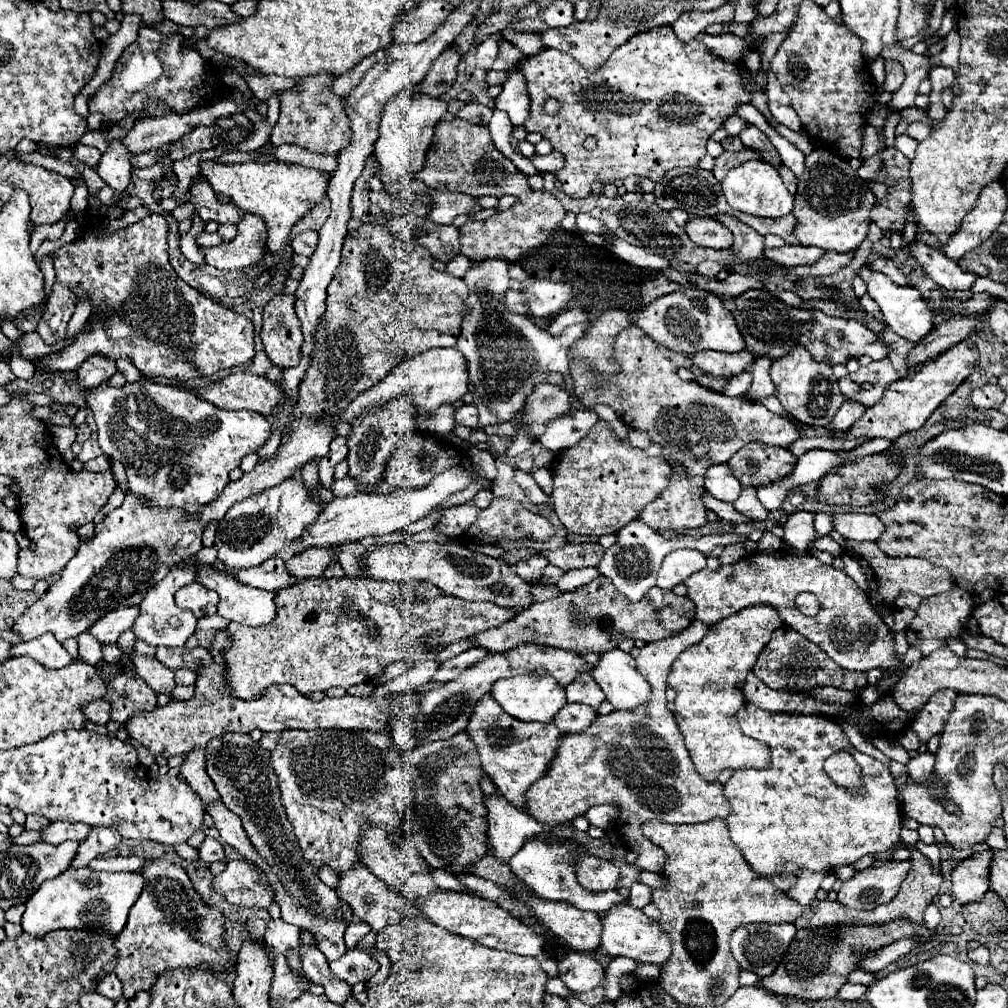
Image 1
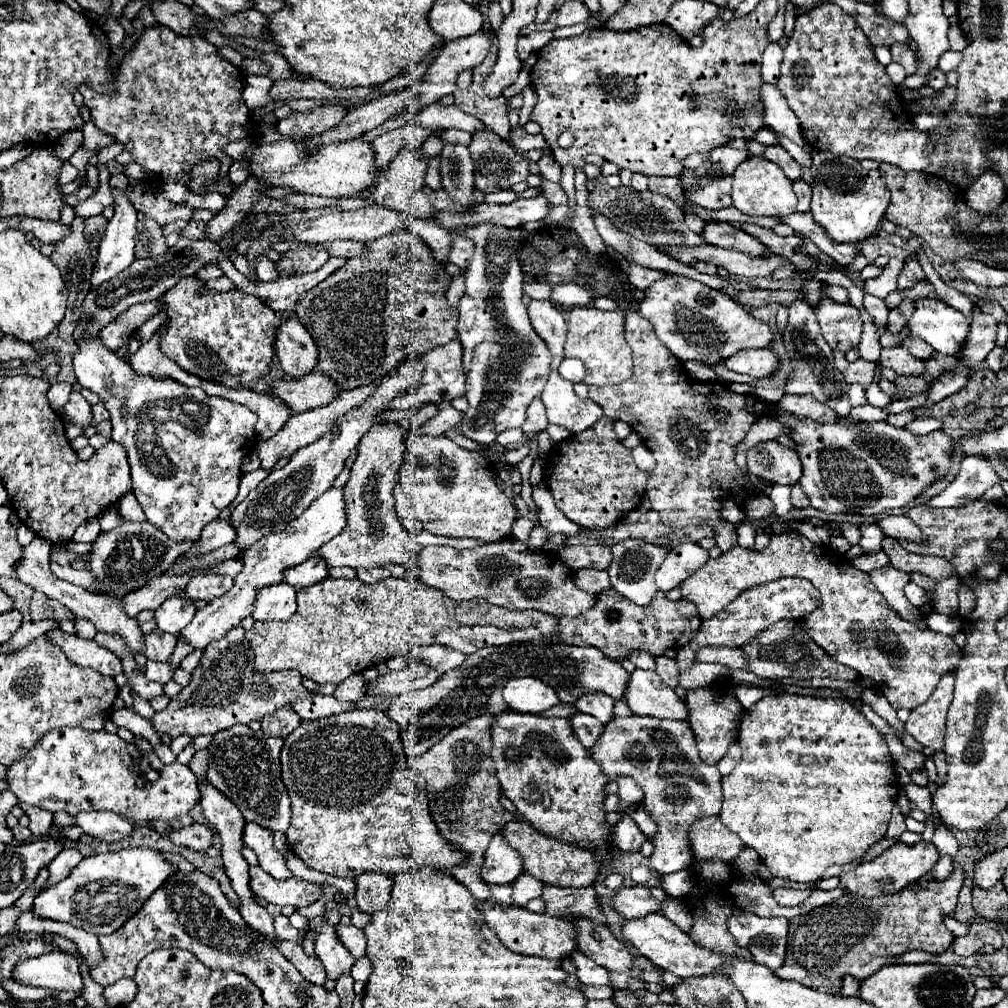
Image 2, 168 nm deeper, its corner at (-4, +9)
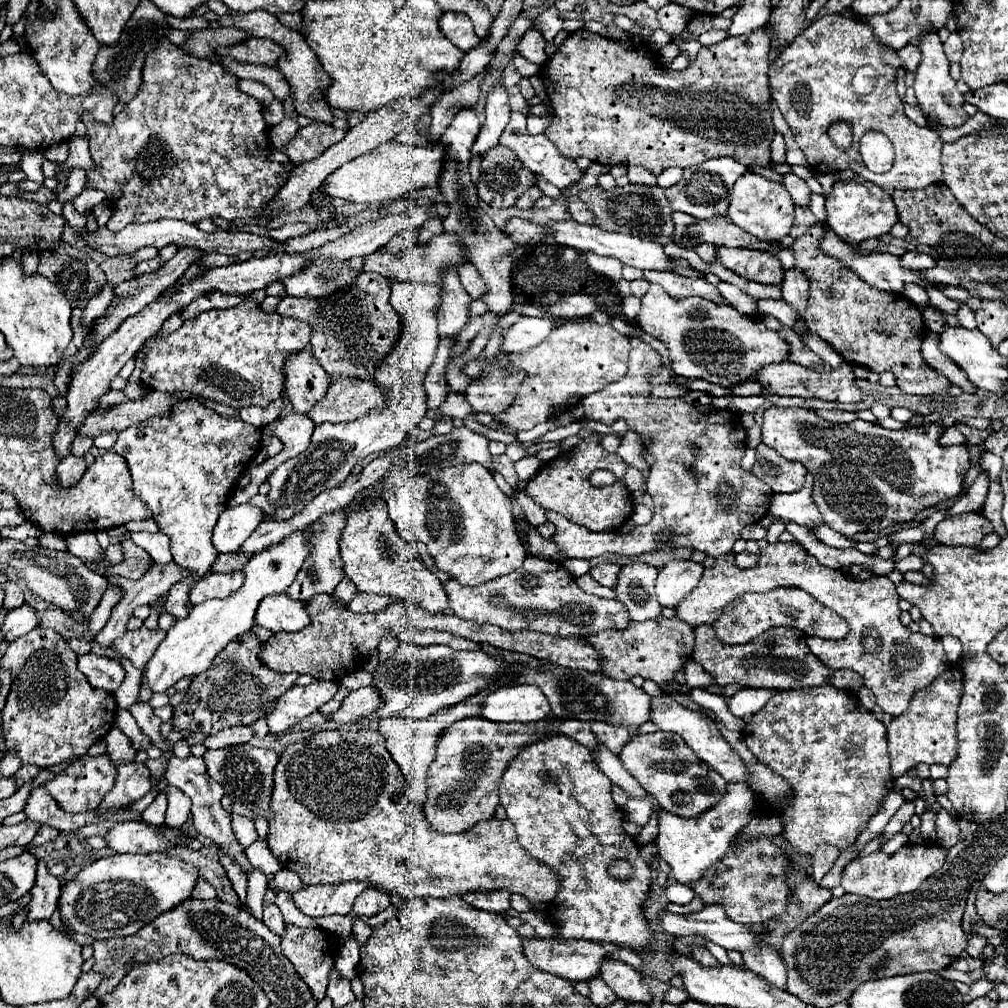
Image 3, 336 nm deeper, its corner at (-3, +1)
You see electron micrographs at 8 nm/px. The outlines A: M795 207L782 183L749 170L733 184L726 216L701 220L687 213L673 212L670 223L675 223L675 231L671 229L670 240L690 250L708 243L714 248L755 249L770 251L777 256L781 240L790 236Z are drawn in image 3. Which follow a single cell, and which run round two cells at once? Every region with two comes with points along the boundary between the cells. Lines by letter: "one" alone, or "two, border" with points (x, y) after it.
A: two, border (726, 215), (740, 228), (761, 241), (775, 241), (779, 244)

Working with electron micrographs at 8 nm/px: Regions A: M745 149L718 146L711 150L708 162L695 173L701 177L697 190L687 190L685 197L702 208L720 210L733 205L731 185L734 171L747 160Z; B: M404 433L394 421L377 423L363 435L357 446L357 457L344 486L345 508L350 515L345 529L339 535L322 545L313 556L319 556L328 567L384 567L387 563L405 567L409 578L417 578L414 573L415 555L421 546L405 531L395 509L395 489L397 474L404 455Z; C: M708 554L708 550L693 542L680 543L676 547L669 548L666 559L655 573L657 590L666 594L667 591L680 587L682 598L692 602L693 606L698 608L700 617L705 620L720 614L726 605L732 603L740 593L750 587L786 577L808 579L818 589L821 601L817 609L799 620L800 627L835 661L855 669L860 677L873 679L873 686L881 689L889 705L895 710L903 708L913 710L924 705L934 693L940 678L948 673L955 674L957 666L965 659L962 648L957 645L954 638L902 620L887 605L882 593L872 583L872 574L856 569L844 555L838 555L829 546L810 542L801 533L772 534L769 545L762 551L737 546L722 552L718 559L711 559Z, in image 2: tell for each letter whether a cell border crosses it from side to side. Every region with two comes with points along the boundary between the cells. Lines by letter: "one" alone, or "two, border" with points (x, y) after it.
A: one
B: one
C: two, border (709, 558), (693, 572), (679, 586)

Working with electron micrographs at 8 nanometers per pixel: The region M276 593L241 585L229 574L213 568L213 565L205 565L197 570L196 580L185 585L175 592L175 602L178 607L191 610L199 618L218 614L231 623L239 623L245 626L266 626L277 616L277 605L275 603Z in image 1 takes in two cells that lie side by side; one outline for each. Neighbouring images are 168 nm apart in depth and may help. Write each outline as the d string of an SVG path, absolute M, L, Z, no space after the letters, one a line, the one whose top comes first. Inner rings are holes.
M212 564L199 567L196 580L206 588L217 592L220 598L217 614L226 618L231 623L261 627L272 622L274 617L277 616L277 605L275 603L276 593L241 585L240 582L229 577L229 574L213 568Z
M195 580L175 592L175 602L178 607L191 610L199 619L217 614L220 598L215 590L208 589Z

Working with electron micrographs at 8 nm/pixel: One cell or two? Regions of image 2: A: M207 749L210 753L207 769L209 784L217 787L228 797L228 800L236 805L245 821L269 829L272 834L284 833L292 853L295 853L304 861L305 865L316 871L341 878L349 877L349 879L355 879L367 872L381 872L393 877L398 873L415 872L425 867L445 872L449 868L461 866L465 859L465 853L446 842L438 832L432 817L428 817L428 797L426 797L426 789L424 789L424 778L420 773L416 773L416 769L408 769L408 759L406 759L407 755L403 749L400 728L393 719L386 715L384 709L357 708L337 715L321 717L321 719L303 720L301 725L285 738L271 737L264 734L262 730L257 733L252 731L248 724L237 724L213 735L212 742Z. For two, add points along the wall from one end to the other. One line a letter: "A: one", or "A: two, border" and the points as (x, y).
A: two, border (284, 738), (279, 754), (280, 771), (281, 779), (290, 799), (290, 821), (285, 833)

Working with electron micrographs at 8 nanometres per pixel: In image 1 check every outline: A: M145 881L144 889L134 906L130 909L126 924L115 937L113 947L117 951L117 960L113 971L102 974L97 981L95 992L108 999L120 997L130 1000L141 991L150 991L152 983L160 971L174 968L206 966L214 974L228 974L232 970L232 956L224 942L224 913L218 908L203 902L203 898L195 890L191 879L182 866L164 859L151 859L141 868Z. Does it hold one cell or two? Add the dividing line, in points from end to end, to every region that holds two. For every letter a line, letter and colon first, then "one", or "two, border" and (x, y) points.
A: two, border (114, 971), (121, 984), (120, 989), (123, 996)

